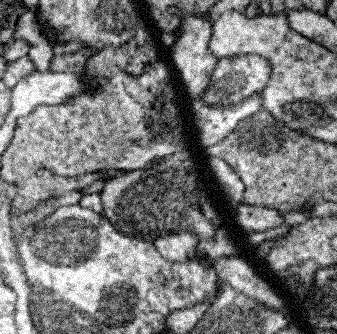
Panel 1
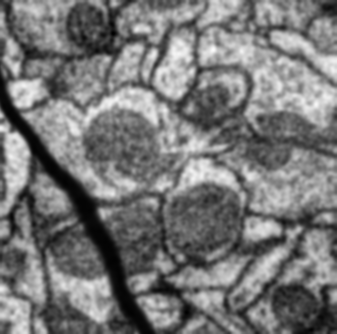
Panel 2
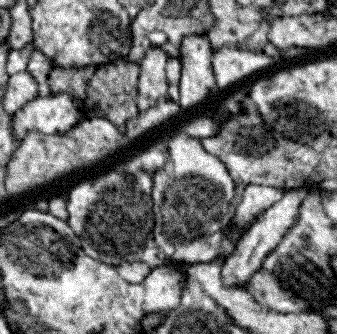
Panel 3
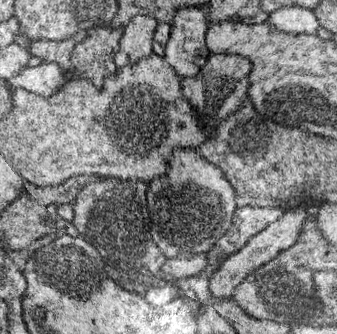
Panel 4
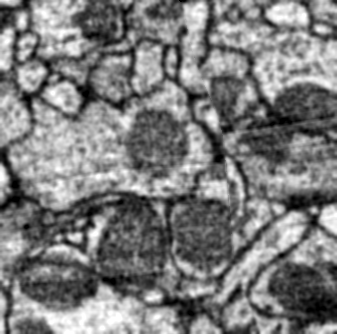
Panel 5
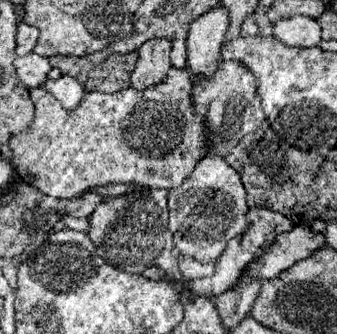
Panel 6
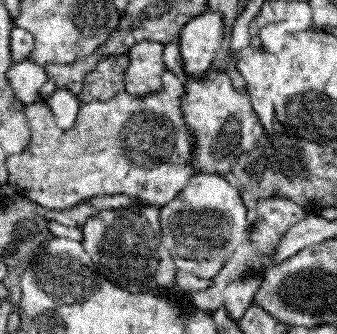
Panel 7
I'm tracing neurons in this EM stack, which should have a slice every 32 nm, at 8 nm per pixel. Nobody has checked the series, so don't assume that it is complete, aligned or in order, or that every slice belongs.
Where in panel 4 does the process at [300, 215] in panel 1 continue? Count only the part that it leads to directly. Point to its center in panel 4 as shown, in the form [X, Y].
[280, 237]

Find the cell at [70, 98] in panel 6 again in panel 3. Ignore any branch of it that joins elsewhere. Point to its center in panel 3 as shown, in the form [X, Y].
[56, 114]

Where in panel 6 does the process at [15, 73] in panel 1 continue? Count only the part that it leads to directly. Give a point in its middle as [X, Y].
[32, 68]

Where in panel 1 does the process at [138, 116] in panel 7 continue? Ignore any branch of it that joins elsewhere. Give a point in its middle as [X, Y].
[112, 128]

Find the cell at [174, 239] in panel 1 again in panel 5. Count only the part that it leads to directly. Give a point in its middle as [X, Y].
[154, 297]

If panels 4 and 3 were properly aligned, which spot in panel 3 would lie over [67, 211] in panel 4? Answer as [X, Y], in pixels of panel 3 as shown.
[60, 209]

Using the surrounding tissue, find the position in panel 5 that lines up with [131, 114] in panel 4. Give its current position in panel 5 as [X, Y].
[151, 136]

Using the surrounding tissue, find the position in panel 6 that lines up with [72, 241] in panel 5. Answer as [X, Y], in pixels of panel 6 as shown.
[75, 228]

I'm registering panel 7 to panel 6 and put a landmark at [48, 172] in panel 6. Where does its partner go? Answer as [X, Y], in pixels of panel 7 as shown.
[39, 187]

